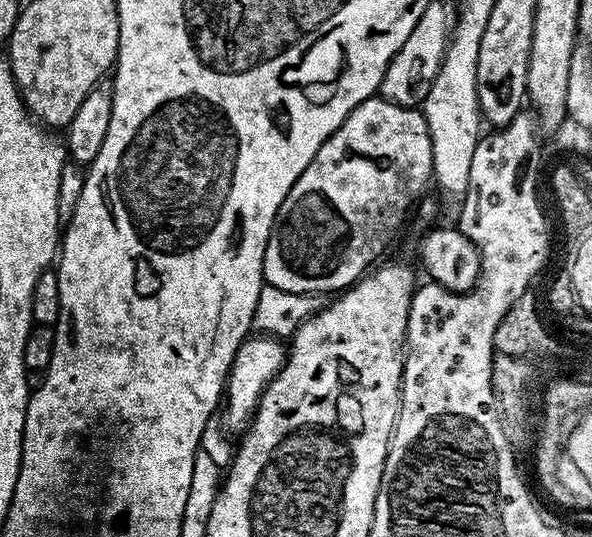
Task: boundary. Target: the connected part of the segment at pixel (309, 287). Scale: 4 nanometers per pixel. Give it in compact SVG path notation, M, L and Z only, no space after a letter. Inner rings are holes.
M383 98L363 100L314 154L310 166L302 170L290 194L286 194L266 246L265 284L313 294L336 294L352 287L381 259L384 247L403 226L412 200L421 199L420 191L432 179L432 139L423 111L403 108Z

